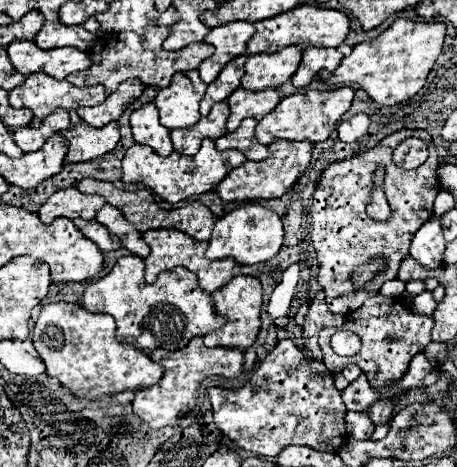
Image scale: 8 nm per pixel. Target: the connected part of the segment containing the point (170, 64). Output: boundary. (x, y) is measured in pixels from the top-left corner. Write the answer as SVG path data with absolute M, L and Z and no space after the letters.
M151 26L147 34L139 36L135 32L119 32L119 34L99 34L95 44L89 48L89 56L91 56L91 66L83 72L75 72L71 76L67 76L65 80L83 88L83 86L95 86L101 84L105 86L107 94L115 92L117 86L127 80L127 78L137 78L141 80L145 86L157 86L157 88L165 88L169 86L169 80L175 72L187 72L193 68L199 68L199 64L213 54L211 44L207 42L197 42L191 44L187 48L175 50L175 52L167 52L159 46L159 26Z

